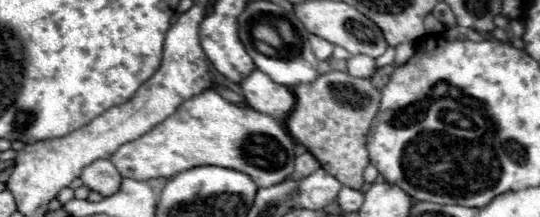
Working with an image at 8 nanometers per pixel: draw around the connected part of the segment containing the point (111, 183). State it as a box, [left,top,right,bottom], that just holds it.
[82,160,120,196]

